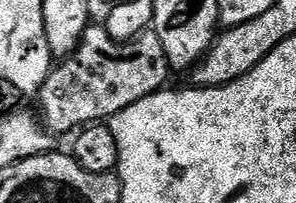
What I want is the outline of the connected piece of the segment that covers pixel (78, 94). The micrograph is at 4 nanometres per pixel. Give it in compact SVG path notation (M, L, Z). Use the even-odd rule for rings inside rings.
M95 24L83 37L77 51L71 57L61 58L51 68L36 98L36 104L42 108L40 120L54 135L73 134L85 126L109 122L120 111L132 107L132 103L140 103L140 99L159 92L167 84L166 76L171 76L171 73L170 64L164 55L164 43L160 43L160 35L156 35L153 28L146 29L131 41L117 41L108 35L105 24Z

